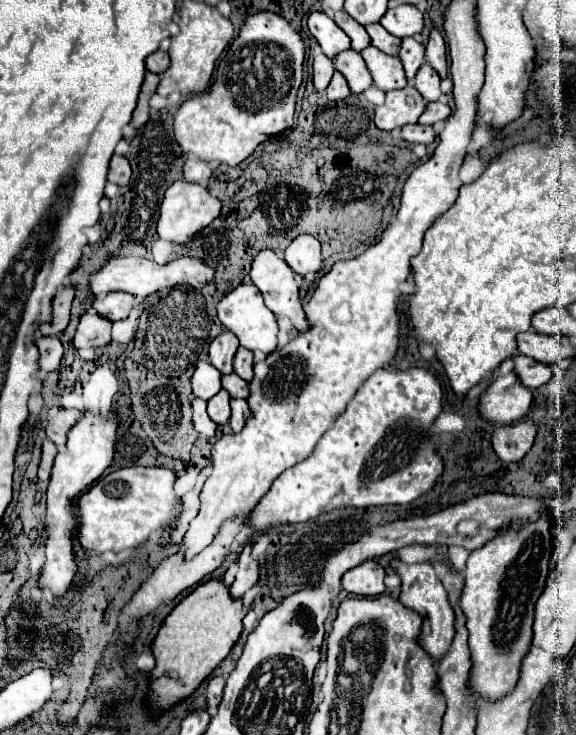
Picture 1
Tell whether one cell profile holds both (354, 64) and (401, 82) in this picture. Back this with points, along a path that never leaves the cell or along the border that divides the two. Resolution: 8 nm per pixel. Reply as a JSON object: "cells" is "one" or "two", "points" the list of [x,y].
{"cells":"two","points":[[361,53],[361,56],[363,57],[363,60],[365,60],[365,64],[367,65],[369,72],[371,73],[372,85]]}

